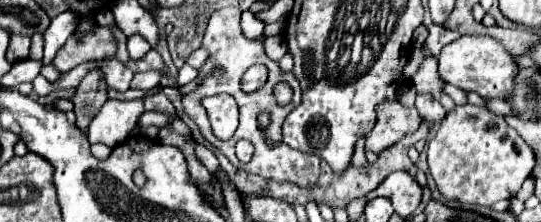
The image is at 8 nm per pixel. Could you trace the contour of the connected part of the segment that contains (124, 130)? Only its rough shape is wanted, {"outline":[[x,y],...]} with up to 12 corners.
{"outline":[[109,99],[89,123],[89,143],[117,147],[129,137],[143,99]]}

